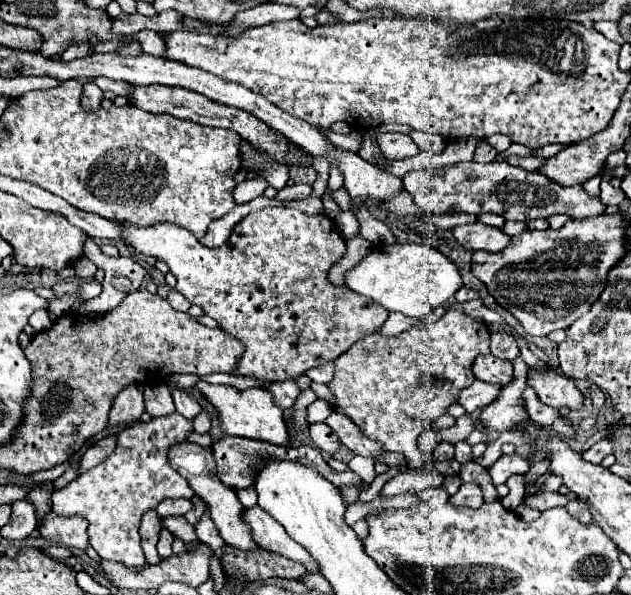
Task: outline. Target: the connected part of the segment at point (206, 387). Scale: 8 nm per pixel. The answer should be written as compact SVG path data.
M202 380L196 386L216 406L218 416L222 420L222 432L226 432L230 436L264 440L264 442L270 442L270 444L276 444L276 446L288 446L290 444L284 412L278 404L274 404L274 396L272 396L270 390L266 390L266 388L248 388L248 390L240 392L234 386L208 384L208 382L202 382Z

